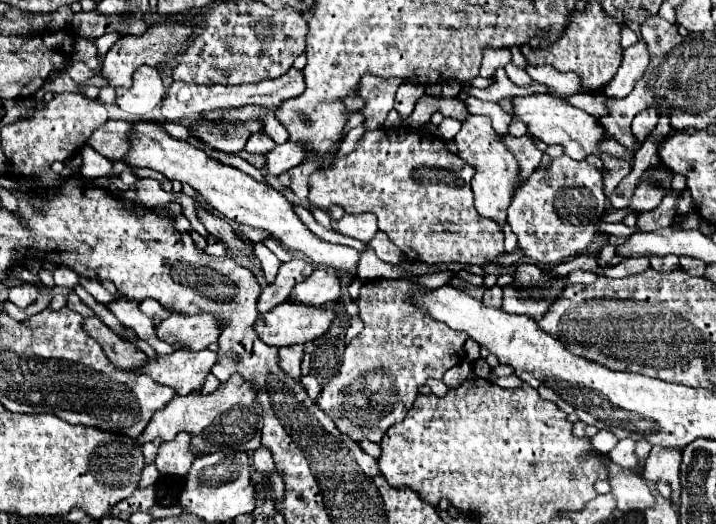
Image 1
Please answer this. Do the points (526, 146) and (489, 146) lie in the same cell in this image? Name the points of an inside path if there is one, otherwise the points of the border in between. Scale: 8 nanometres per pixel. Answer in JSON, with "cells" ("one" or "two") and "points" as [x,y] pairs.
{"cells":"two","points":[[498,134],[498,139],[500,140],[500,143],[503,143],[514,154],[514,157],[518,162],[520,168],[519,184]]}

